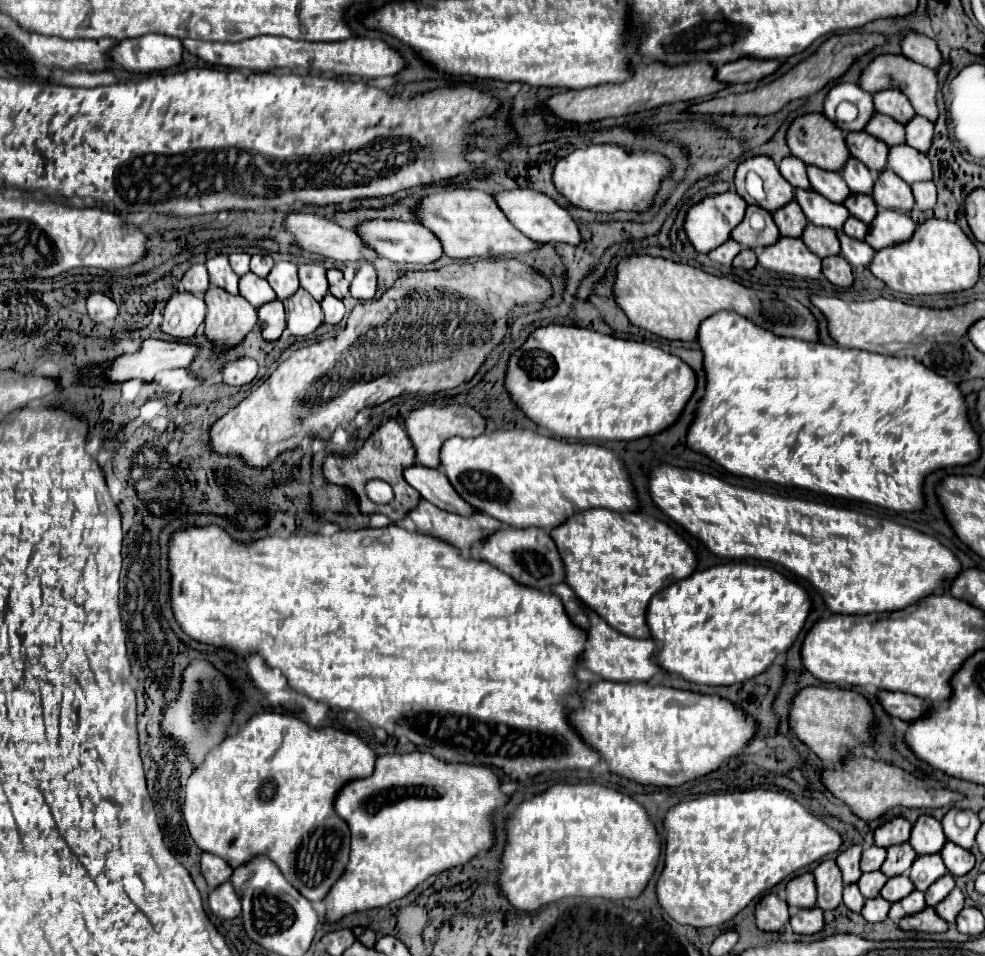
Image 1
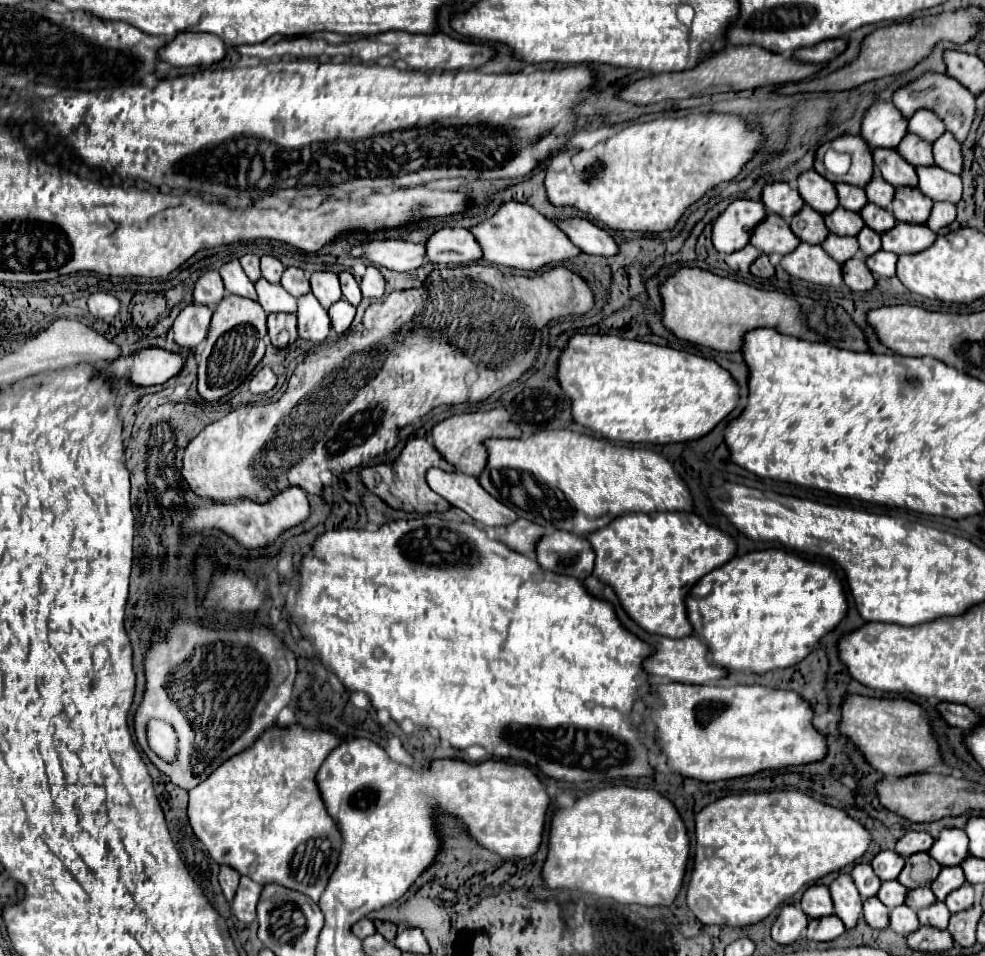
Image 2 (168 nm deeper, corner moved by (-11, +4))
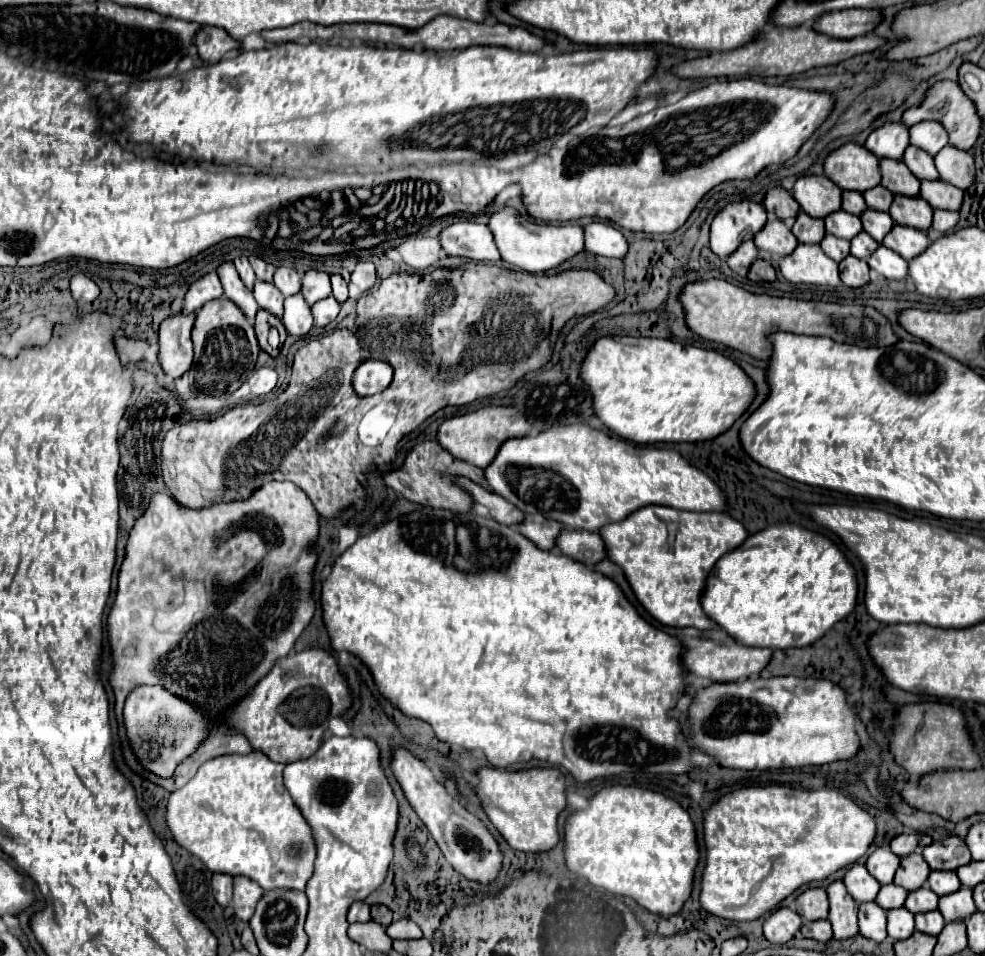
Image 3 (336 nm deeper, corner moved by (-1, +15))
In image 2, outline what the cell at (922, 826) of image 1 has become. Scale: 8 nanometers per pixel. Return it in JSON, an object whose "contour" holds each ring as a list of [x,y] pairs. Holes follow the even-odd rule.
{"contour":[[[941,830],[939,840],[931,848],[931,858],[935,858],[941,866],[961,866],[969,856],[969,840],[963,830]]]}

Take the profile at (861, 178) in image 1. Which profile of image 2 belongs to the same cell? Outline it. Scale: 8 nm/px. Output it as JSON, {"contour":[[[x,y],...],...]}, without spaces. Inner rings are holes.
{"contour":[[[875,172],[875,180],[871,180],[871,184],[865,188],[869,202],[881,206],[881,208],[891,208],[893,196],[895,196],[895,188],[891,188],[891,184],[887,184],[879,172]]]}

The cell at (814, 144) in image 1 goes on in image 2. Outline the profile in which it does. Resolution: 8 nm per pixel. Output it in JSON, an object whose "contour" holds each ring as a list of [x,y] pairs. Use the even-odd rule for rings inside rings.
{"contour":[[[841,136],[835,142],[821,146],[821,150],[815,154],[815,170],[833,184],[843,182],[843,184],[865,188],[873,178],[873,150],[861,136]],[[827,148],[835,148],[837,152],[851,154],[853,162],[851,162],[851,168],[845,176],[833,176],[831,172],[825,170],[823,156],[825,156]]]}

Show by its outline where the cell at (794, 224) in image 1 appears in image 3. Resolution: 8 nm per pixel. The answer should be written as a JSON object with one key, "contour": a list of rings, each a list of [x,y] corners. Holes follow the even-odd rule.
{"contour":[[[799,211],[791,231],[799,239],[799,243],[819,243],[825,235],[825,225],[821,219],[809,217],[805,215],[805,211]]]}

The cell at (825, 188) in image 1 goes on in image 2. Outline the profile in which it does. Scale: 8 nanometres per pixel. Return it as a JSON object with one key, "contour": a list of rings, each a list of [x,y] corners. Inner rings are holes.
{"contour":[[[835,184],[835,188],[839,192],[839,202],[843,208],[851,212],[861,212],[863,206],[867,204],[867,196],[863,188],[851,188],[847,184]]]}

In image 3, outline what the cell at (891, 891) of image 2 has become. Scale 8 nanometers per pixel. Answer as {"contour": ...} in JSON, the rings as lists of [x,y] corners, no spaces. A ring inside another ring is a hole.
{"contour":[[[889,883],[889,885],[883,885],[883,887],[879,889],[875,903],[877,903],[881,909],[889,911],[889,909],[895,909],[895,907],[903,907],[905,897],[907,897],[907,891],[905,891],[905,889],[901,889],[899,885]]]}

